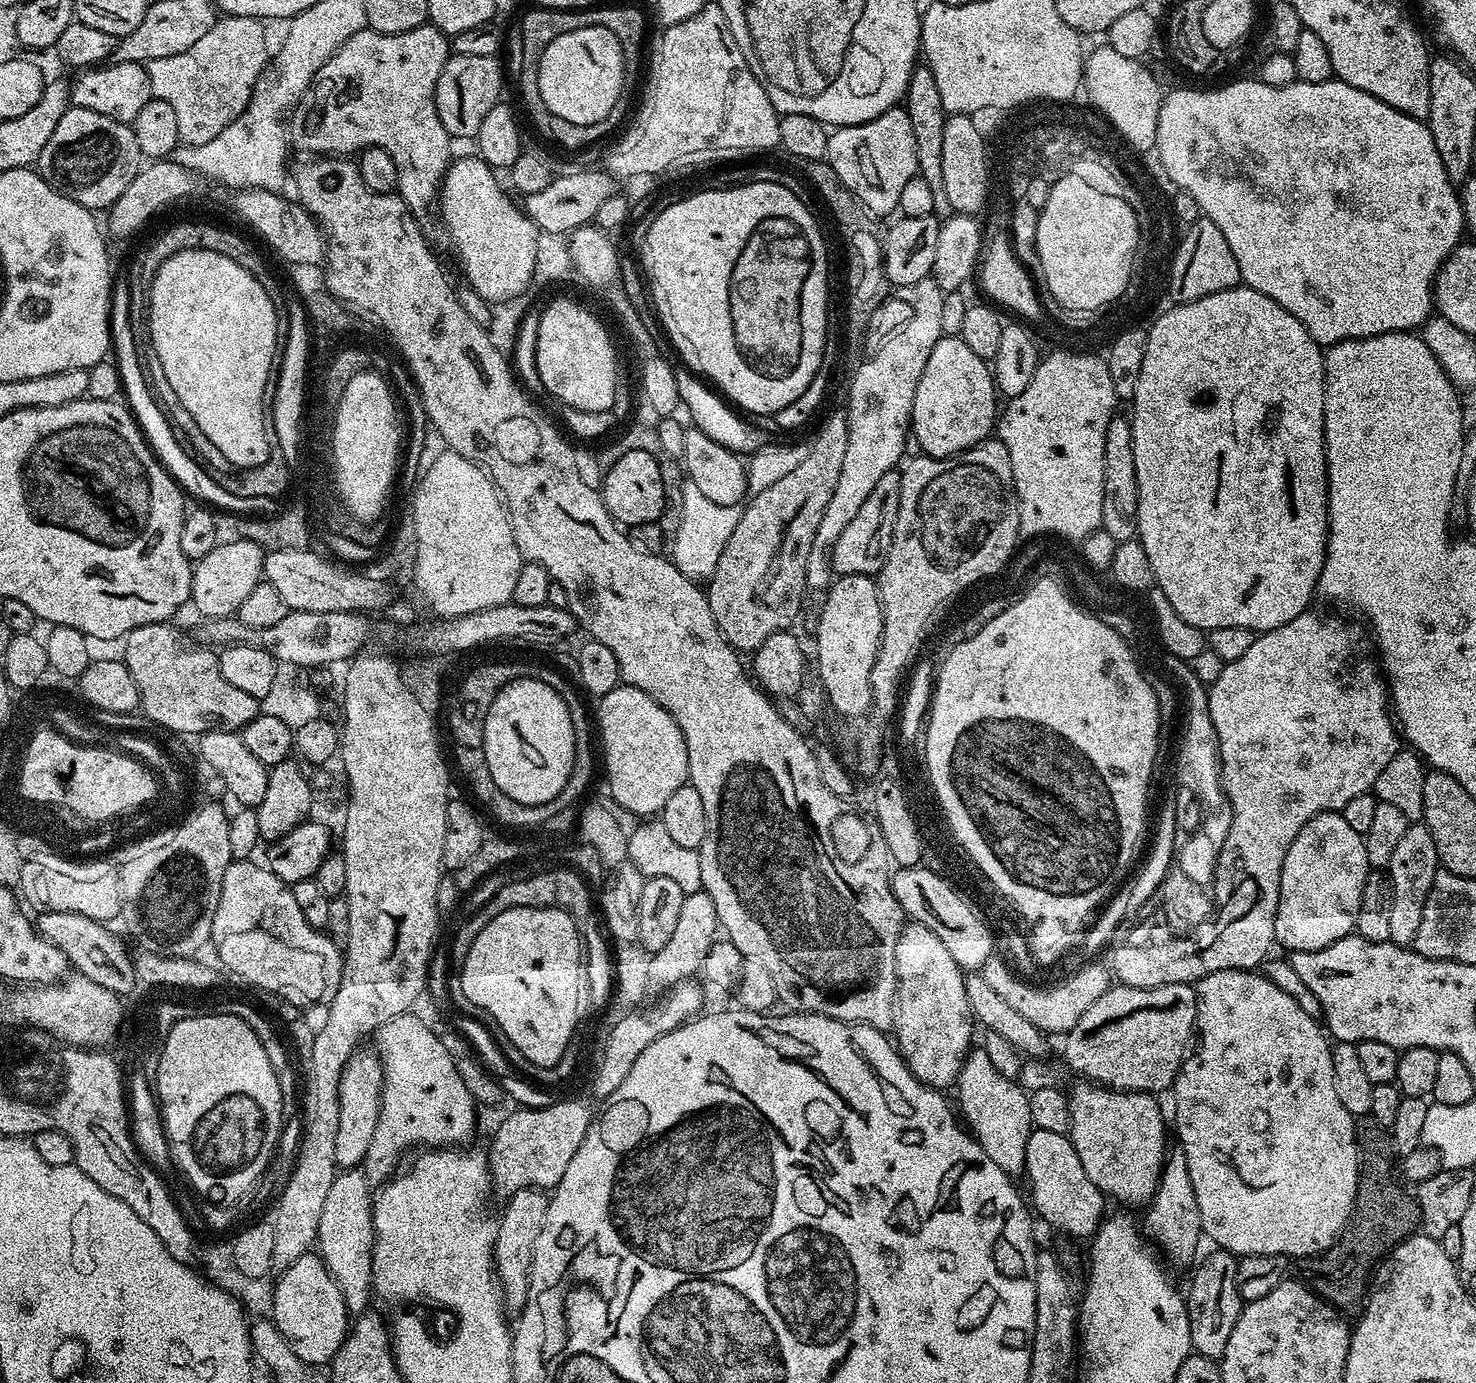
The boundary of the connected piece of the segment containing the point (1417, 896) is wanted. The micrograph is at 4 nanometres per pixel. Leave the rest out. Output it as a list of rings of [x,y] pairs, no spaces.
[[[1423,822],[1409,823],[1406,835],[1398,841],[1390,858],[1386,875],[1392,882],[1392,905],[1390,906],[1390,940],[1393,944],[1411,946],[1422,923],[1422,910],[1426,910],[1426,898],[1434,886],[1434,874],[1440,868],[1438,850],[1430,830]]]

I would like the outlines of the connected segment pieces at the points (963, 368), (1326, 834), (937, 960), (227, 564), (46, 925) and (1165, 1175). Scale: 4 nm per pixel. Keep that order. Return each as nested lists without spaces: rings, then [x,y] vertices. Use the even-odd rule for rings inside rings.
[[[941,336],[940,340],[934,346],[934,351],[930,354],[930,362],[926,362],[926,370],[922,370],[922,378],[918,382],[918,390],[914,394],[910,432],[914,440],[920,443],[919,451],[926,456],[957,456],[959,452],[965,452],[965,450],[972,448],[975,444],[980,444],[984,440],[989,439],[998,424],[998,404],[996,408],[996,400],[998,401],[996,381],[992,375],[992,369],[986,361],[978,358],[978,354],[974,354],[974,350],[970,350],[970,346],[966,346],[966,342],[962,342],[959,336]]]
[[[1339,811],[1319,812],[1290,842],[1286,858],[1280,871],[1280,897],[1278,910],[1274,918],[1274,934],[1279,947],[1288,948],[1289,953],[1317,952],[1343,936],[1353,935],[1362,902],[1362,890],[1370,869],[1366,858],[1366,846],[1363,835],[1352,829]]]
[[[915,922],[901,928],[896,947],[894,1040],[908,1069],[929,1088],[951,1089],[973,1047],[974,1017],[966,998],[965,975],[934,930]]]
[[[240,540],[217,544],[206,558],[195,561],[192,570],[191,607],[201,612],[201,617],[236,616],[250,590],[262,582],[264,574],[264,553],[254,541]]]
[[[42,912],[35,917],[36,931],[42,934],[62,954],[66,954],[69,965],[79,975],[98,982],[98,986],[106,986],[113,990],[120,990],[124,984],[124,976],[131,977],[134,972],[134,960],[124,949],[124,944],[116,940],[107,923],[86,918],[82,914],[70,914],[69,912]]]
[[[1183,1150],[1167,1153],[1164,1170],[1160,1173],[1160,1185],[1146,1211],[1148,1213],[1142,1219],[1143,1231],[1149,1237],[1152,1235],[1172,1255],[1174,1263],[1191,1265],[1197,1259],[1196,1247],[1202,1241],[1202,1218],[1198,1214],[1198,1198],[1194,1194],[1194,1182],[1190,1182],[1190,1166],[1186,1166]]]

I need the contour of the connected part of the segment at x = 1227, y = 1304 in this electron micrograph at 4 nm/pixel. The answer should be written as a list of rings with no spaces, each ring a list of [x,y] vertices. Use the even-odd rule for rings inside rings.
[[[1212,1250],[1212,1253],[1204,1261],[1202,1260],[1195,1265],[1196,1273],[1193,1274],[1192,1281],[1188,1284],[1188,1292],[1186,1288],[1192,1352],[1198,1356],[1219,1361],[1226,1350],[1230,1330],[1234,1330],[1234,1322],[1238,1322],[1242,1307],[1236,1281],[1238,1278],[1237,1257],[1231,1252]]]

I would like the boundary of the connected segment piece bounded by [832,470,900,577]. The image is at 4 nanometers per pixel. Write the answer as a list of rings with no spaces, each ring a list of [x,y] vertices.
[[[893,470],[878,478],[878,486],[870,490],[870,498],[862,502],[862,510],[850,521],[850,526],[842,530],[832,551],[832,571],[837,577],[871,576],[875,577],[888,557],[890,542],[894,534],[894,522],[898,518],[900,501],[900,472]]]

